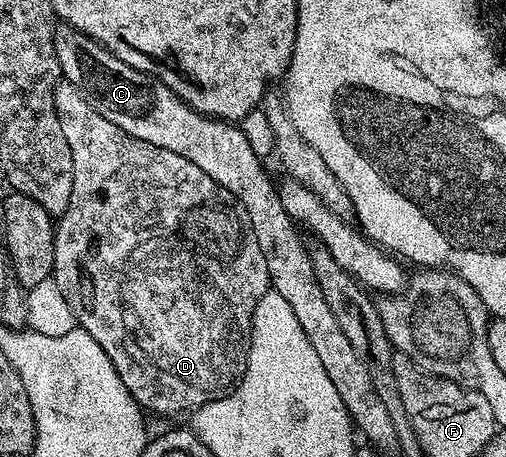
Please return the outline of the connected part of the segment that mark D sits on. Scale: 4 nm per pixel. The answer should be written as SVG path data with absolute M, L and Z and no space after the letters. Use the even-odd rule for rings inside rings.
M60 82L55 88L55 109L57 110L57 118L61 122L61 130L65 130L65 142L69 142L69 150L71 151L71 157L73 158L73 194L69 198L69 206L65 210L65 214L58 217L57 227L55 229L55 271L53 273L53 279L58 284L61 294L65 298L65 302L69 302L69 310L75 316L75 322L78 327L87 331L96 342L101 346L101 350L108 355L109 361L112 362L116 368L116 373L119 375L121 382L128 388L128 394L130 394L136 403L139 404L141 409L146 410L148 413L156 412L159 416L175 416L178 412L190 413L192 410L199 408L202 404L208 404L211 400L217 400L221 396L227 395L228 392L234 389L237 381L242 377L245 367L245 361L247 359L247 350L249 347L249 337L251 334L251 319L253 318L253 310L255 309L255 303L259 301L259 297L266 294L269 291L269 281L267 279L267 271L265 270L265 258L261 254L261 246L257 246L257 238L253 238L253 230L251 225L248 224L246 215L241 211L241 206L219 206L217 210L209 210L209 226L213 228L207 228L207 242L213 244L213 246L201 246L191 244L193 248L197 247L197 256L203 256L203 272L201 274L201 302L199 306L189 306L189 296L185 300L185 274L183 274L183 210L187 210L189 206L197 206L197 204L217 204L217 200L229 199L230 195L222 188L217 182L213 182L213 178L209 178L209 174L205 174L205 170L201 170L201 166L193 166L193 162L189 162L189 158L181 158L181 154L173 154L173 150L165 150L161 146L153 146L153 142L141 142L141 138L133 138L129 134L125 134L125 130L121 130L121 126L117 126L113 122L109 122L109 118L105 118L101 114L97 114L97 110L92 106L84 96L82 96L77 89L69 83ZM189 322L191 326L191 333L186 333L183 330L183 323Z

